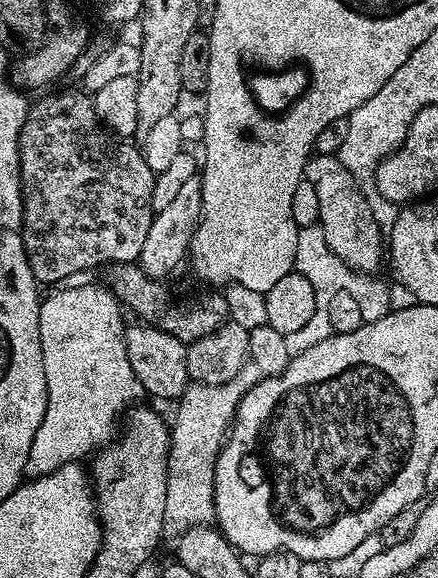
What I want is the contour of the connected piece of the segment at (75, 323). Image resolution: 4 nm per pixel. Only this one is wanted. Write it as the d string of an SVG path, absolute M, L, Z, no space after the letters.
M95 284L54 290L47 298L45 295L41 299L40 344L44 360L44 380L48 384L48 408L44 408L44 420L40 420L40 428L36 428L36 436L28 452L25 472L27 479L39 478L66 462L82 460L86 453L89 455L97 451L100 446L98 438L109 439L115 433L114 421L117 420L118 413L120 418L127 409L128 363L124 321L122 322L124 310L113 290L102 286Z

